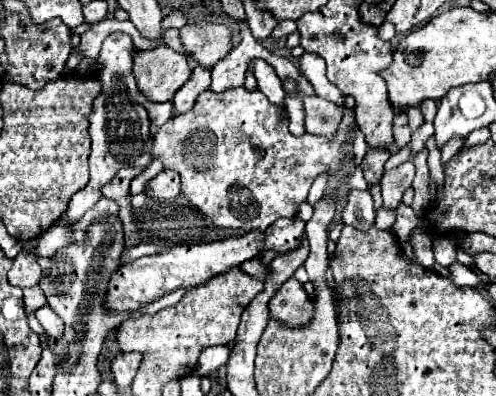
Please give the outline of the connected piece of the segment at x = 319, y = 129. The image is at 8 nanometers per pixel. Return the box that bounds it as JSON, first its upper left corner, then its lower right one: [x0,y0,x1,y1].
[283,79,343,141]

